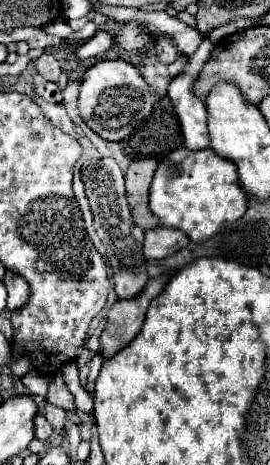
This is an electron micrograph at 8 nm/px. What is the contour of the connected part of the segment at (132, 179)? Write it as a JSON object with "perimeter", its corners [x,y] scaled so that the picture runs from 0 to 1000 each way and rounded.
{"perimeter":[[[548,338],[548,342],[504,342],[481,351],[467,368],[467,419],[474,419],[474,441],[496,480],[519,492],[578,492],[585,471],[556,458],[548,449],[548,406],[563,376],[578,368],[585,342]]]}

